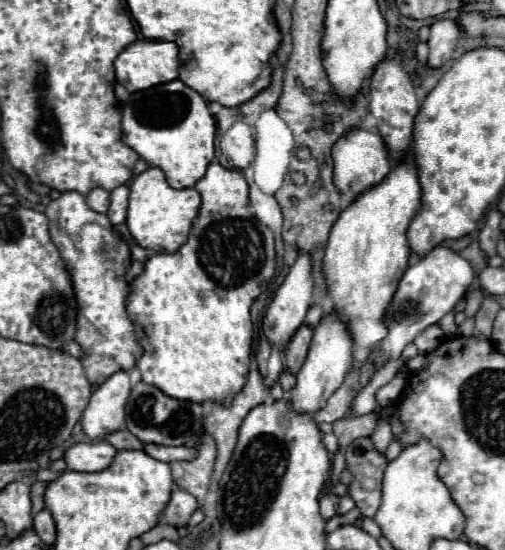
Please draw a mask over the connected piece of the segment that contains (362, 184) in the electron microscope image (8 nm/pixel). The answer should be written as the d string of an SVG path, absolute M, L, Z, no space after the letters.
M349 129L341 139L333 143L333 181L337 189L345 195L357 195L357 191L365 191L365 187L373 187L373 183L381 183L385 175L391 171L389 149L379 133L367 129Z

